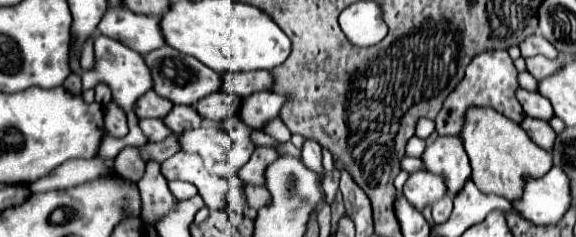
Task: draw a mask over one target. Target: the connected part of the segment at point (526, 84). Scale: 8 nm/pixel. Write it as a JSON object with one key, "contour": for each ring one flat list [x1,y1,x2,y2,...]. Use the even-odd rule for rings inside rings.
{"contour":[[518,72,518,84,520,84,520,88,524,88,524,90,530,90,530,92,536,92,536,86,538,86,538,80,530,74,530,72]]}

